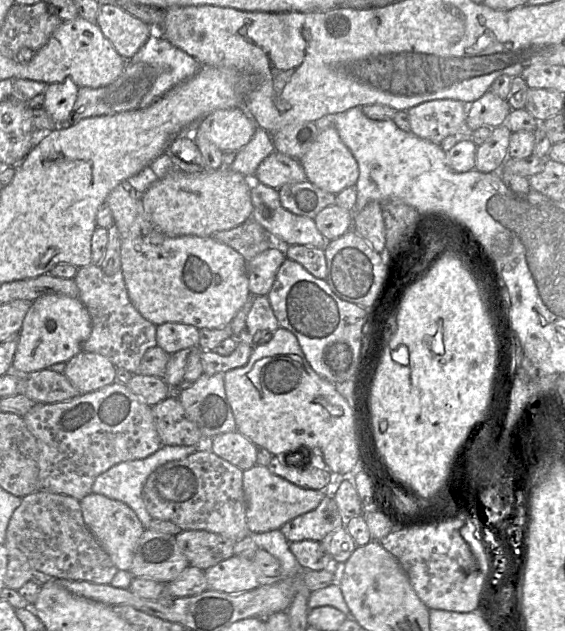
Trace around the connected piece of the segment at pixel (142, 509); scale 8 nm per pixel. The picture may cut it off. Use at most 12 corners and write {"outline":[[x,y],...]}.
{"outline":[[162,446],[145,459],[114,465],[92,492],[128,505],[146,529],[153,519],[143,500],[147,478],[196,446]]}

